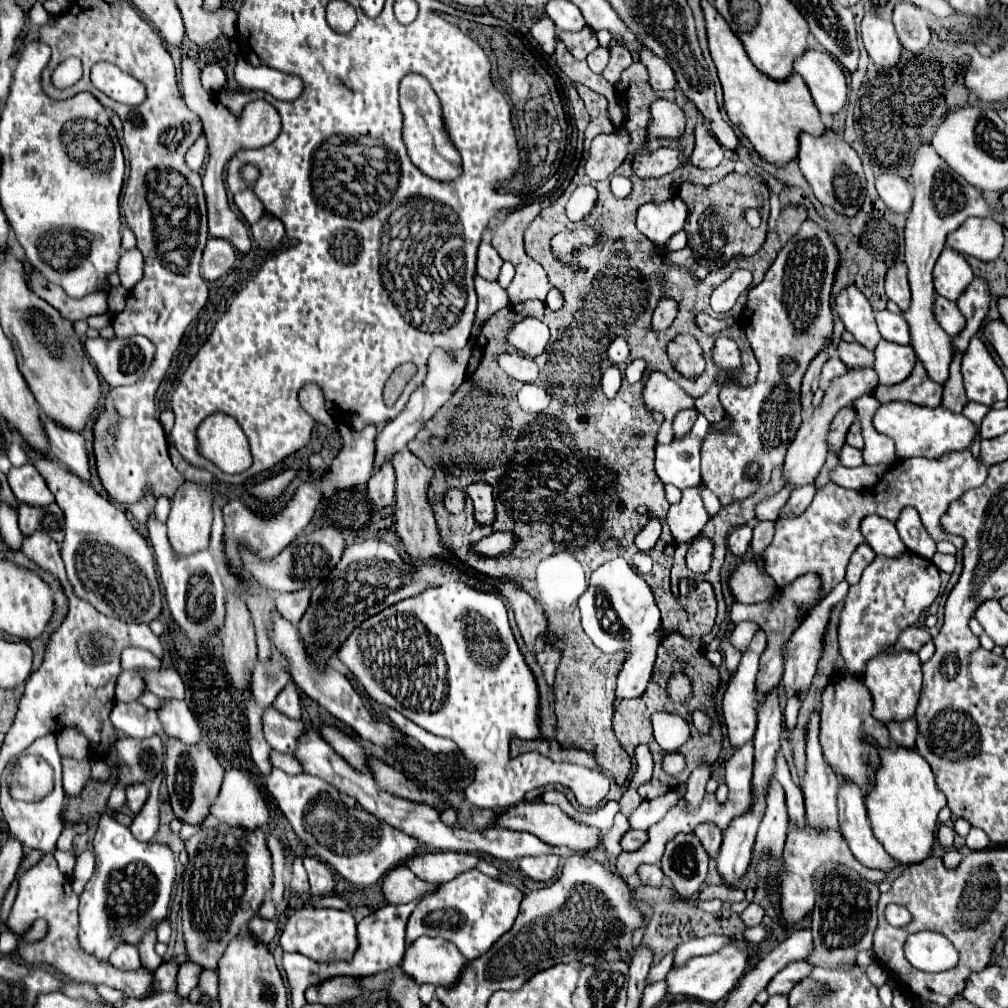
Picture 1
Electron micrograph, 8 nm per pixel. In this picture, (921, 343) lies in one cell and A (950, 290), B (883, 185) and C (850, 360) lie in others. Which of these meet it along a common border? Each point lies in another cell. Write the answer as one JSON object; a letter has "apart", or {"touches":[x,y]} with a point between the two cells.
{"A":{"touches":[933,268]},"B":{"touches":[912,195]},"C":"apart"}

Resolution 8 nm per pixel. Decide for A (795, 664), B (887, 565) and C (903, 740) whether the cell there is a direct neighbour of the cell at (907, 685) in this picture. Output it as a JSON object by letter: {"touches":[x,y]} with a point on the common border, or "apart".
{"A":"apart","B":{"touches":[874,657]},"C":{"touches":[902,721]}}

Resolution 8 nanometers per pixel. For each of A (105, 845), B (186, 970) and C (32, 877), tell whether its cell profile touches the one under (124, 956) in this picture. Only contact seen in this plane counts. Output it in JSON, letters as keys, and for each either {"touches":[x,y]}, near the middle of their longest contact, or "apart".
{"A":{"touches":[121,944]},"B":"apart","C":{"touches":[122,969]}}

